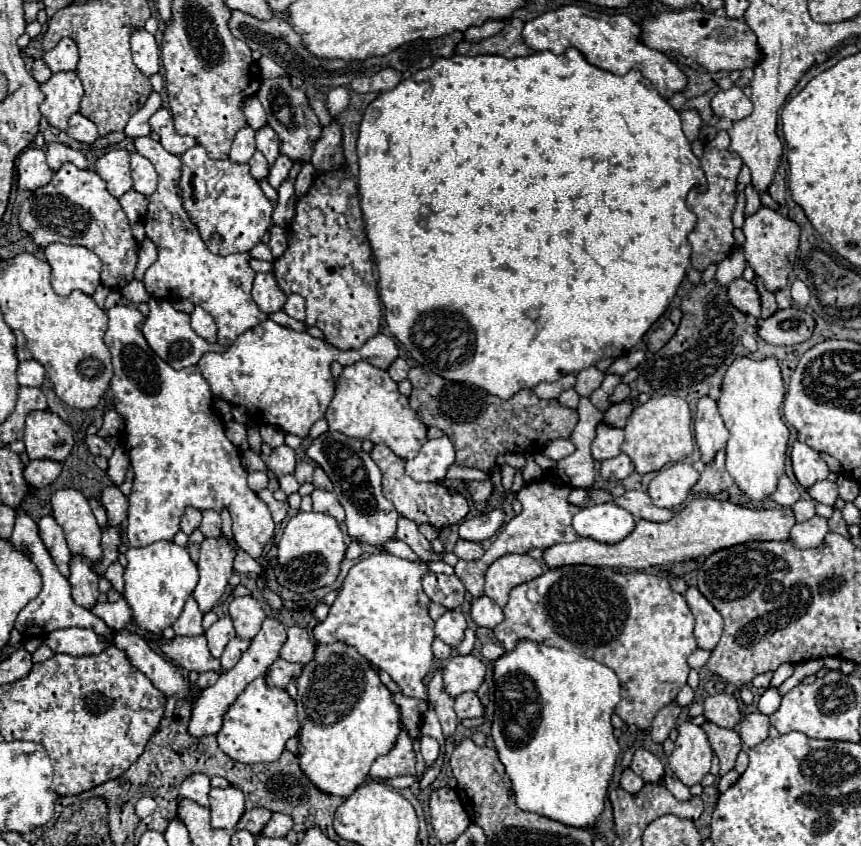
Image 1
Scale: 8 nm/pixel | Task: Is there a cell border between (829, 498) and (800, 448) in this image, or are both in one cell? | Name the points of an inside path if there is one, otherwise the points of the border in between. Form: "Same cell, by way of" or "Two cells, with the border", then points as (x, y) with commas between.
Two cells, with the border (807, 489), (814, 486), (816, 482), (826, 479)

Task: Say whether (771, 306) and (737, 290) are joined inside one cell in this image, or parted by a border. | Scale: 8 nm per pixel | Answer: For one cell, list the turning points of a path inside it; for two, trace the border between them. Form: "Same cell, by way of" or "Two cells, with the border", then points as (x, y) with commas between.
Two cells, with the border (754, 281), (757, 293), (760, 295), (761, 314), (759, 315), (759, 317)

